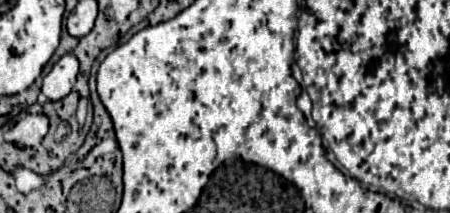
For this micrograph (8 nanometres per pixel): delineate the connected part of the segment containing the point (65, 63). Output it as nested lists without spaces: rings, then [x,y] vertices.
[[[65,54],[55,66],[53,70],[43,78],[43,88],[41,92],[49,98],[49,100],[61,100],[65,98],[79,74],[79,60],[75,54]]]

